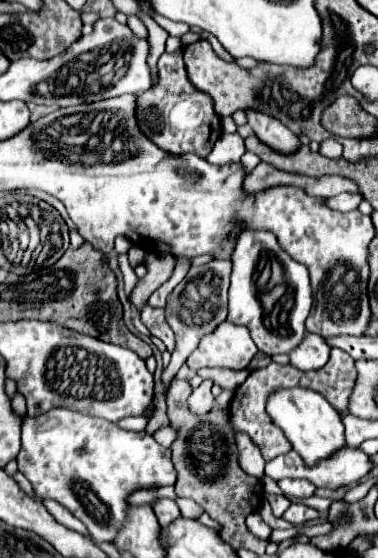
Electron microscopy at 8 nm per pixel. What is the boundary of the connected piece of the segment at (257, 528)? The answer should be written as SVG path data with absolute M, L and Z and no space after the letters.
M252 513L252 515L246 517L246 527L250 529L252 535L256 535L260 539L268 539L270 533L272 533L272 529L262 521L262 517L258 513Z

